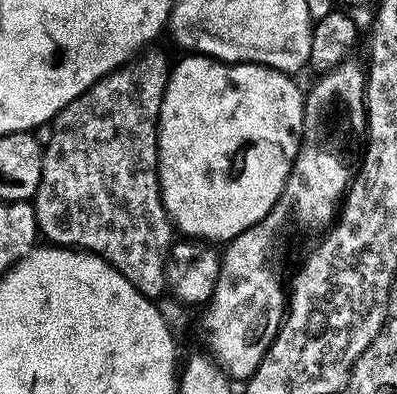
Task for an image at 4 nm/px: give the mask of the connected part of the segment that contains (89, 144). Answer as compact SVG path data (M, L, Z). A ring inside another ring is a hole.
M162 59L150 63L127 83L118 83L98 99L94 112L75 129L66 131L45 148L46 172L38 191L38 229L55 247L77 249L99 255L111 263L131 285L151 301L166 291L166 262L174 247L176 228L162 200L162 179L158 175L158 125L166 96L168 67Z

